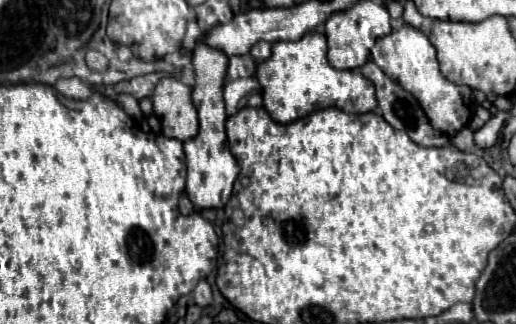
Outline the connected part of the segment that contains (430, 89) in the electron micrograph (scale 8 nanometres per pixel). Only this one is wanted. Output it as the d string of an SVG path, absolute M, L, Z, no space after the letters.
M402 25L400 29L392 31L386 37L380 37L376 45L372 47L371 59L394 81L398 81L408 93L412 93L418 103L422 105L430 125L438 131L442 131L448 137L454 137L460 129L466 127L470 119L470 89L464 85L454 85L452 81L446 81L438 69L436 61L436 49L430 45L426 35L410 25Z

